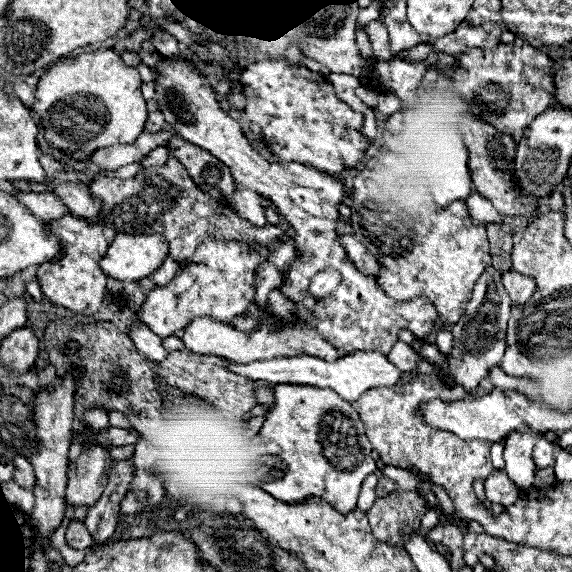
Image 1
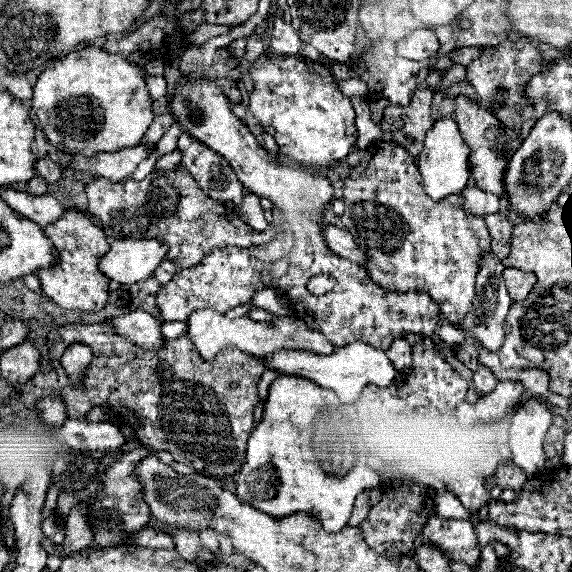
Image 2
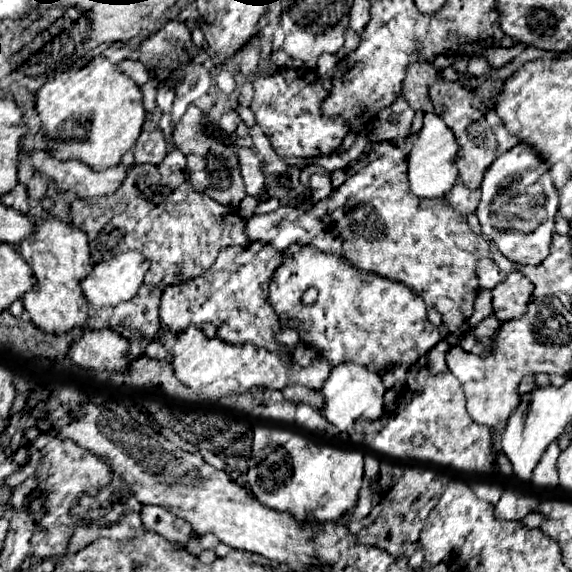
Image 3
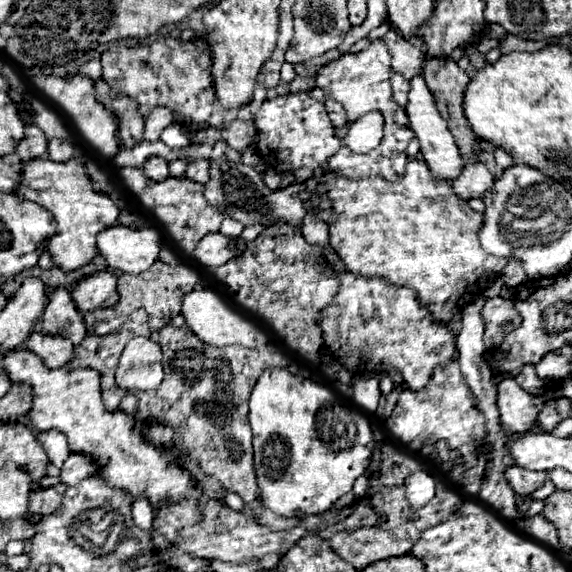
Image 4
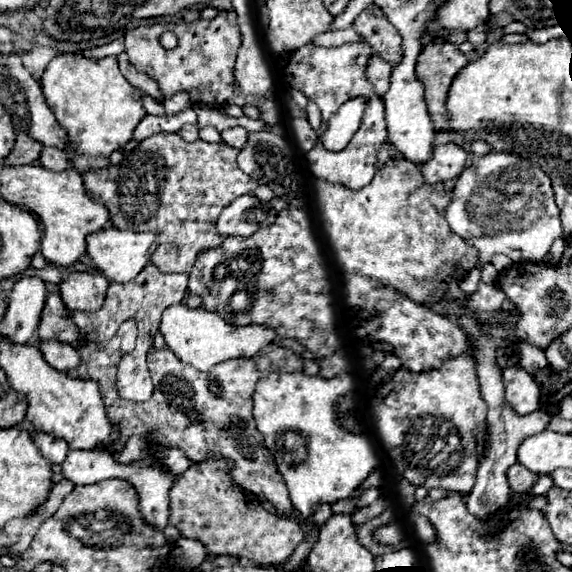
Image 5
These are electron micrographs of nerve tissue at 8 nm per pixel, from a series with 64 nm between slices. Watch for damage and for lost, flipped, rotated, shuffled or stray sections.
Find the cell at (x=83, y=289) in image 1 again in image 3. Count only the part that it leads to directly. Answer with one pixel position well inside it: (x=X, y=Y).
(x=61, y=258)

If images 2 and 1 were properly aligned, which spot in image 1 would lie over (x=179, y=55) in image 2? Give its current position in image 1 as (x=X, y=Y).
(x=167, y=57)

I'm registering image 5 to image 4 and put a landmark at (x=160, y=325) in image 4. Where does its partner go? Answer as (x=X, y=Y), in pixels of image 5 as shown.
(x=147, y=340)

